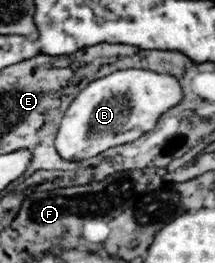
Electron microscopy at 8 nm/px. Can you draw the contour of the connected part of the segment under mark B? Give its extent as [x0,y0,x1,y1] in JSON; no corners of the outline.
[56,69,182,161]

